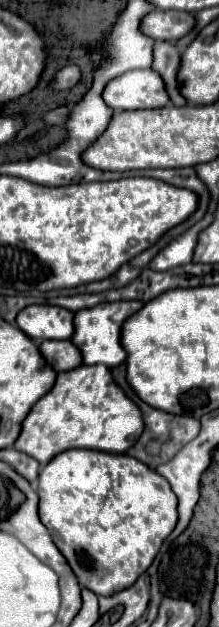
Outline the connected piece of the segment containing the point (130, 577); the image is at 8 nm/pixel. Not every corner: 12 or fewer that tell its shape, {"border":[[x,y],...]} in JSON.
{"border":[[70,449],[40,519],[80,585],[114,595],[178,523],[168,481]]}

